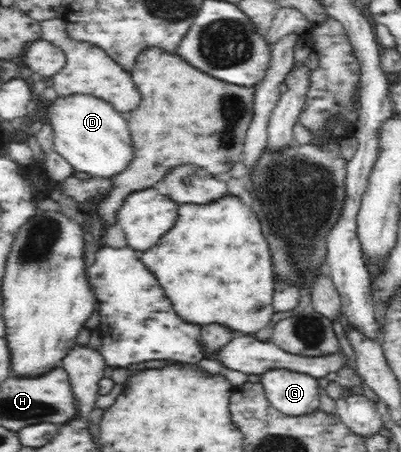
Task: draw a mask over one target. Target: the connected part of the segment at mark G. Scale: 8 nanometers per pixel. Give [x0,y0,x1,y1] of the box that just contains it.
[257,368,319,416]

